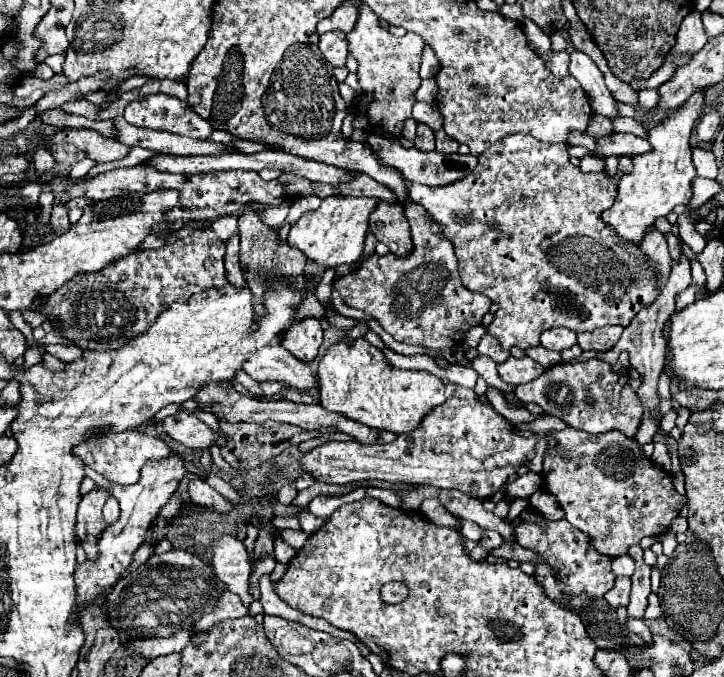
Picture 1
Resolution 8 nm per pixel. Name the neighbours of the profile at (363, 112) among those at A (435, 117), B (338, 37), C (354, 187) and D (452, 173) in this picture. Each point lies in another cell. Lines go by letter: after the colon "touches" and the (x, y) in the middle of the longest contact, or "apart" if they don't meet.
A: touches (413, 108)
B: touches (347, 44)
C: apart
D: touches (384, 135)

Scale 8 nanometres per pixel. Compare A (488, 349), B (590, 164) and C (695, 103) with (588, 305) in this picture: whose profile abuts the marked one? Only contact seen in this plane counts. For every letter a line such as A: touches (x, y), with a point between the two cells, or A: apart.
A: touches (498, 341)
B: touches (590, 172)
C: touches (610, 225)

